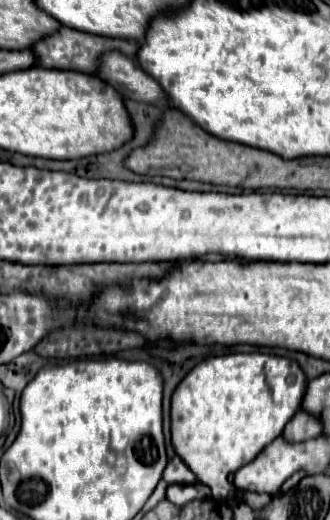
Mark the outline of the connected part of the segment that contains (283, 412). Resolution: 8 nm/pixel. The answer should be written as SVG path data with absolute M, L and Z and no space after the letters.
M226 354L200 362L186 374L172 394L172 444L176 454L188 462L188 468L196 478L210 486L214 500L234 502L238 490L232 484L224 484L224 478L244 466L244 462L252 462L272 438L278 438L284 432L284 426L302 408L306 386L308 378L300 364L276 354Z

